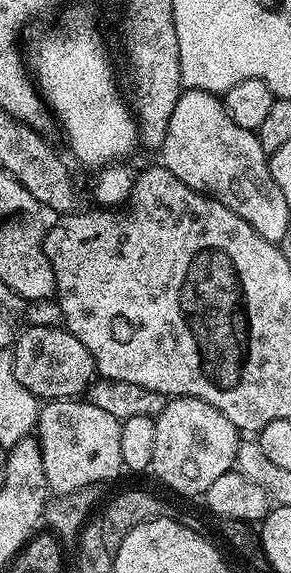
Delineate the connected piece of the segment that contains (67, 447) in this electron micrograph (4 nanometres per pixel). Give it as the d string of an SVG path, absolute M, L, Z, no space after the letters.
M80 397L45 402L40 408L34 431L38 436L49 492L65 495L83 487L96 487L122 471L120 424L121 420L110 417L106 409L98 409L98 405Z

